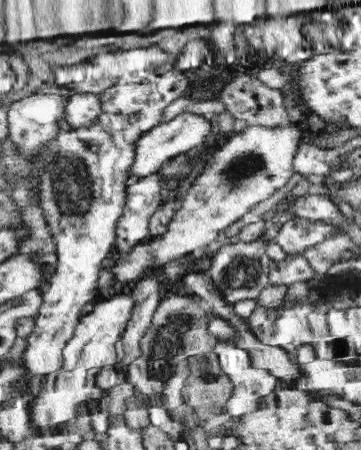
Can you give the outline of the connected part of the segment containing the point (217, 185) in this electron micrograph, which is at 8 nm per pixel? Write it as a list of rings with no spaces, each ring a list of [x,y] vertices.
[[[294,123],[278,127],[248,126],[241,133],[237,133],[234,139],[226,141],[217,149],[216,155],[212,155],[213,161],[209,167],[188,187],[186,195],[172,217],[166,235],[160,237],[160,241],[156,243],[142,241],[138,243],[136,249],[132,249],[130,255],[118,257],[118,265],[112,267],[114,279],[128,289],[132,282],[145,273],[145,269],[152,262],[164,266],[174,259],[191,254],[195,248],[205,249],[208,245],[212,245],[222,231],[226,232],[230,225],[240,221],[257,203],[264,201],[290,181],[290,177],[294,174],[294,159],[299,154],[301,145],[302,127]]]

